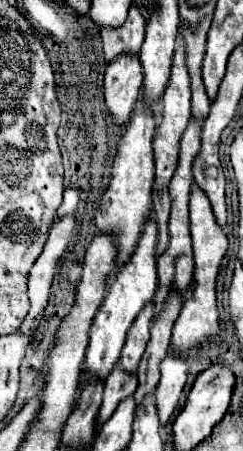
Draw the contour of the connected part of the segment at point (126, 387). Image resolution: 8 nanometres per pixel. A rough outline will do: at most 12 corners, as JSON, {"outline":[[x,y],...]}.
{"outline":[[121,365],[105,379],[103,403],[95,427],[113,415],[123,399],[137,389],[137,375],[125,375]]}

